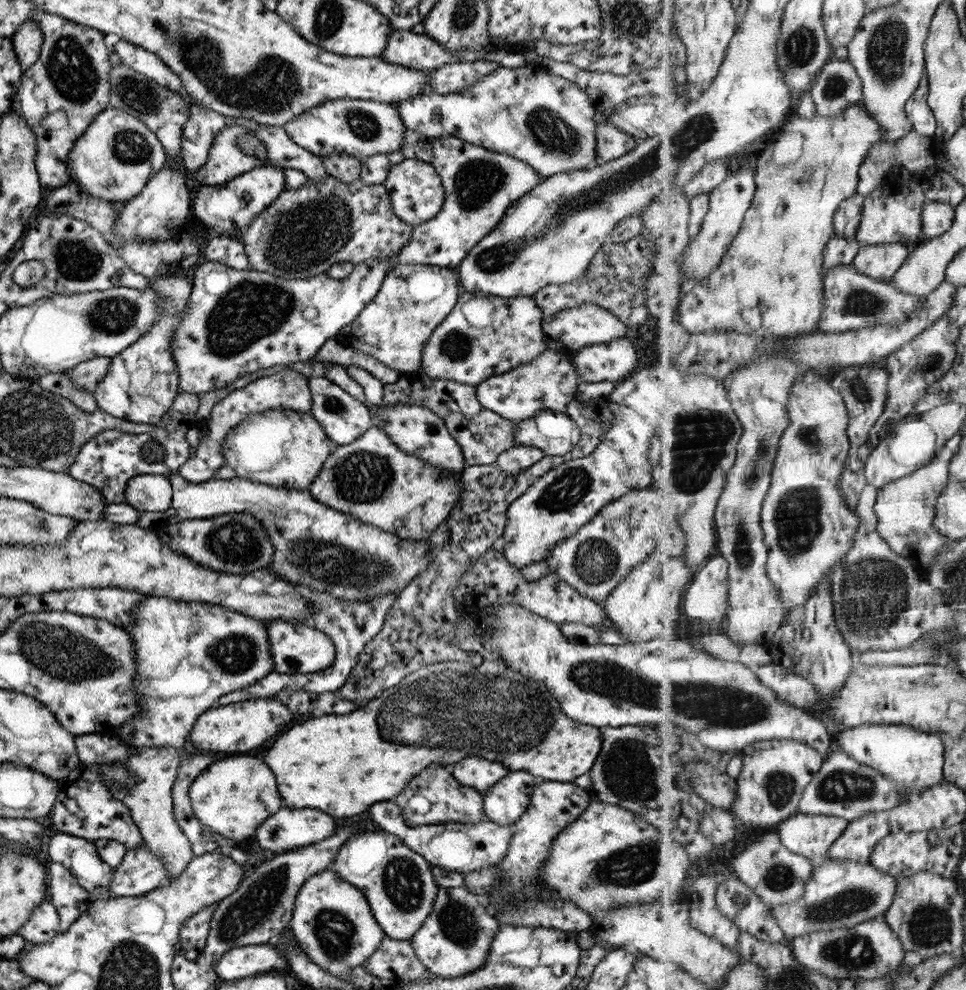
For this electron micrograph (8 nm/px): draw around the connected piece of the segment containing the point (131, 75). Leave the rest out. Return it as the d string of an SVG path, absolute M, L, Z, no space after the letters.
M113 49L113 54L111 54L111 65L109 68L109 77L108 77L108 82L109 82L109 88L110 88L110 92L109 92L109 97L108 97L108 105L112 108L127 112L127 114L131 115L131 117L136 118L139 122L142 122L147 129L149 129L149 131L153 132L153 134L155 134L157 136L157 141L159 141L159 143L161 143L161 147L163 147L163 152L164 154L166 154L166 164L174 164L174 163L179 163L181 164L181 158L182 156L180 155L181 152L181 146L179 144L180 139L181 139L181 130L184 127L185 124L185 120L189 117L189 106L191 103L189 102L185 102L185 100L183 100L183 98L181 98L181 96L178 96L178 94L176 93L176 91L171 91L168 89L165 89L157 84L155 84L155 82L149 80L149 78L143 76L143 74L139 74L139 73L135 73L132 69L127 68L127 66L125 66L122 62L120 62L120 60L118 60L118 56L116 56L116 54L114 54L114 49Z

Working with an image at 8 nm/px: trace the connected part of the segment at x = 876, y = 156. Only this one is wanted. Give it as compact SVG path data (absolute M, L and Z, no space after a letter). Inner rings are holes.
M913 130L911 134L901 138L897 144L887 144L887 142L884 142L875 145L869 151L861 167L858 194L867 197L872 192L875 192L883 184L883 180L890 180L892 178L893 168L897 165L907 167L915 176L922 174L925 169L933 166L935 164L935 153L932 149L932 140L933 138L927 138L927 136L919 136Z

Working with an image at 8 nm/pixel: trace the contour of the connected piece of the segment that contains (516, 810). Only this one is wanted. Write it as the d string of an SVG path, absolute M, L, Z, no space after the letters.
M519 770L508 771L503 778L492 784L486 792L481 792L483 794L484 816L499 826L511 825L524 814L530 794L533 788L535 788L537 781L536 777L528 772L523 772L523 770L521 772Z

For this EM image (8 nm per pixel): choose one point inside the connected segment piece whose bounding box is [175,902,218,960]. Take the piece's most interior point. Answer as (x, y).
(191, 936)

